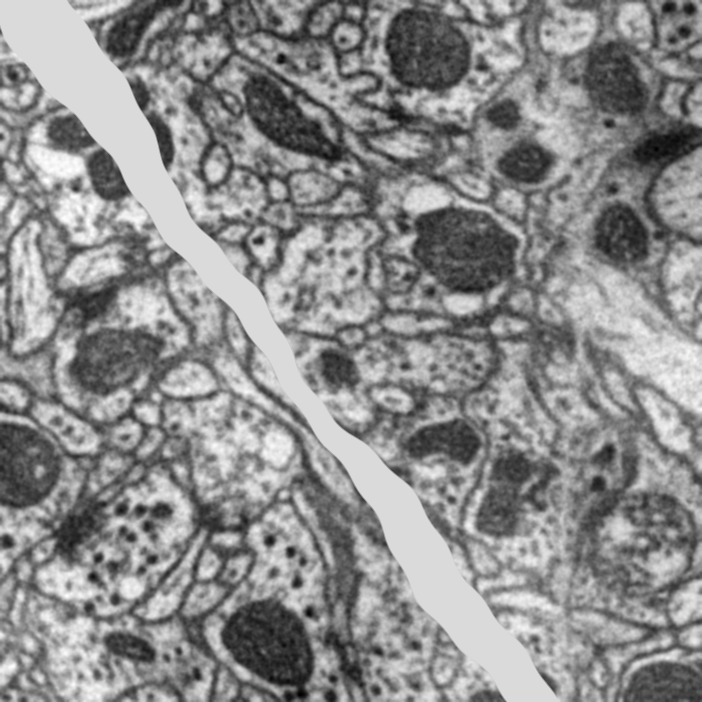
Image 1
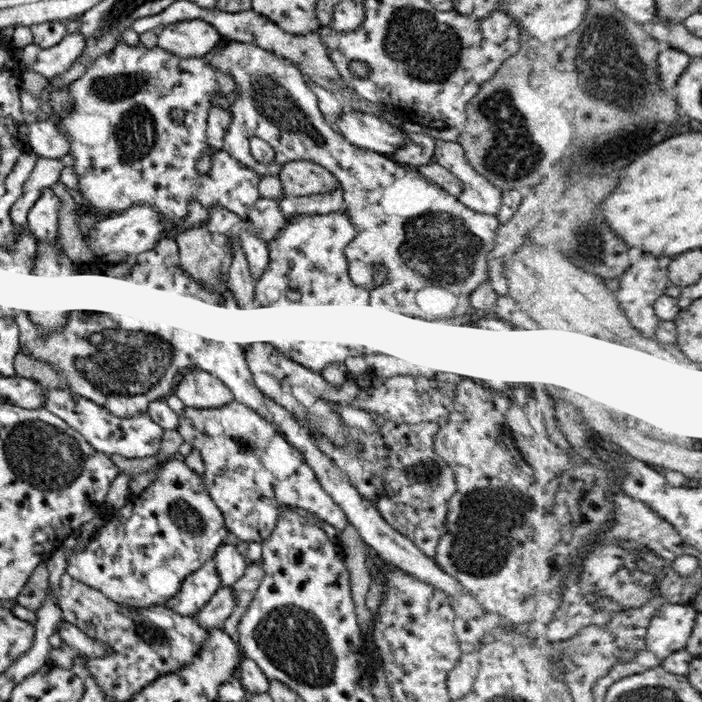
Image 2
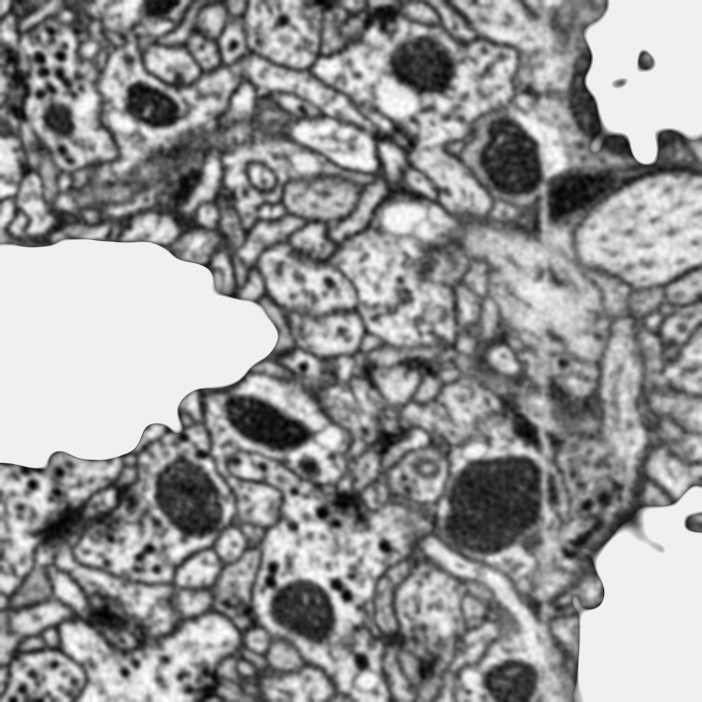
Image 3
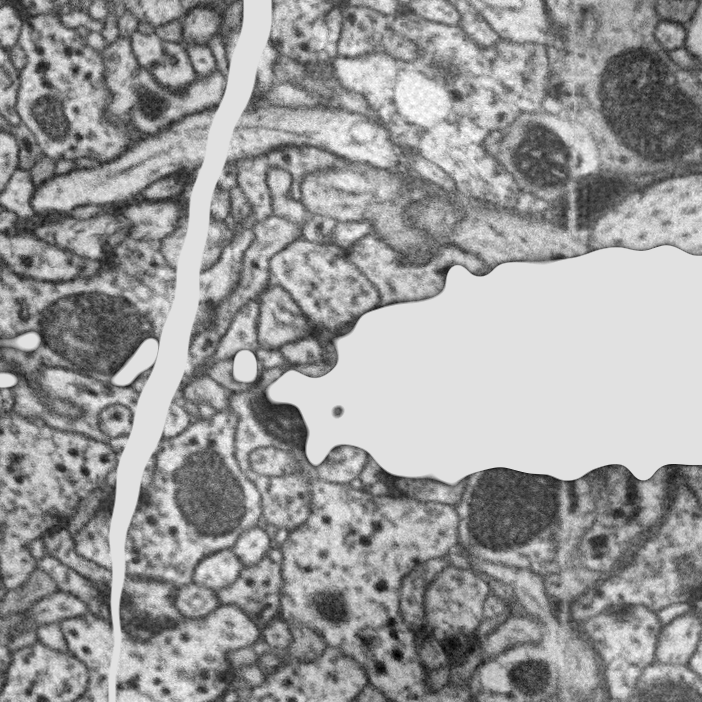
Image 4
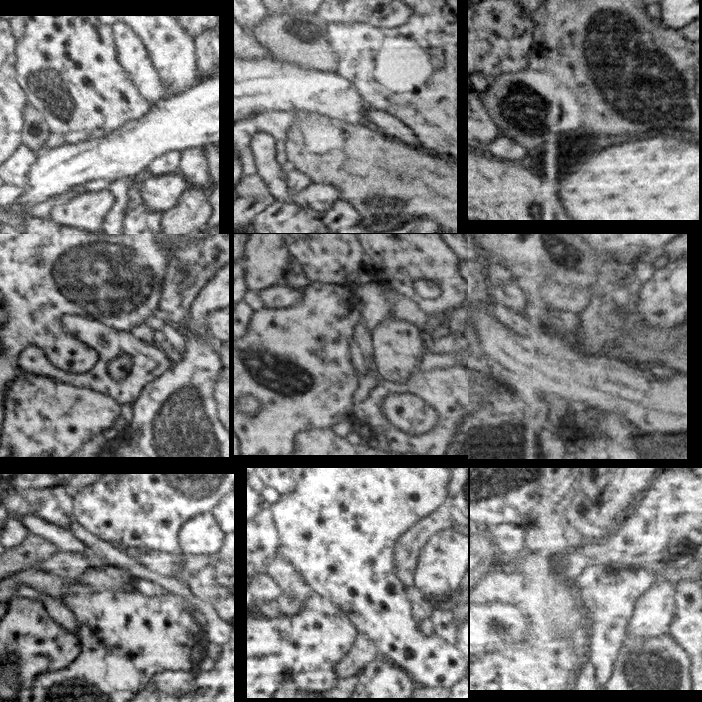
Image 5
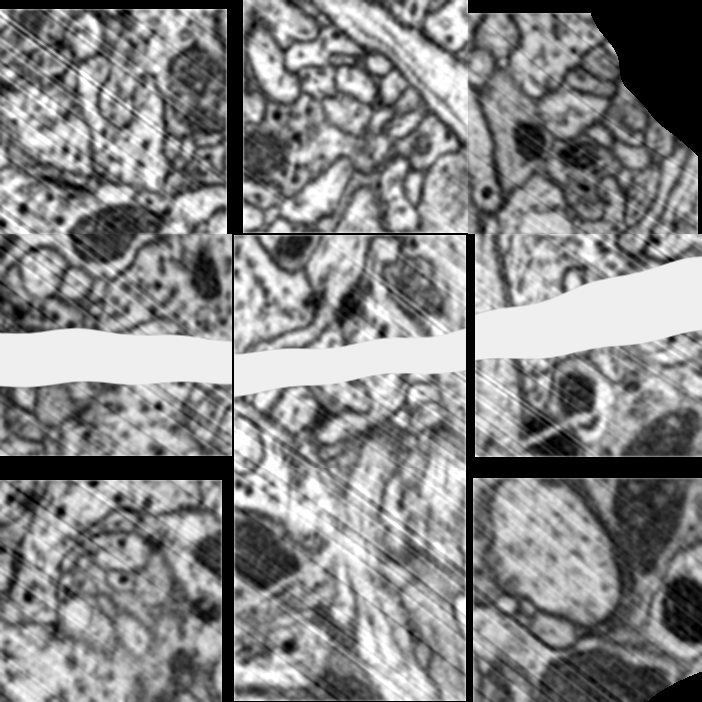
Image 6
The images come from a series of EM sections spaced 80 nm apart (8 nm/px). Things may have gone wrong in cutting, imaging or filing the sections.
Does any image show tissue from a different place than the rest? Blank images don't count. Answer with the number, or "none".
none

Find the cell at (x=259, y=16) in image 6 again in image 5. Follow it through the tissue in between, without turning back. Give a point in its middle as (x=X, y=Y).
(x=85, y=213)

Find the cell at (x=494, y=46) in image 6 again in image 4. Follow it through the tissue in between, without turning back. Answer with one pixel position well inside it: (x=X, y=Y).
(x=199, y=26)

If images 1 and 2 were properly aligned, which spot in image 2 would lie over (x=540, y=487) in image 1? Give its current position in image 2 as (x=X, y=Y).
(x=516, y=526)

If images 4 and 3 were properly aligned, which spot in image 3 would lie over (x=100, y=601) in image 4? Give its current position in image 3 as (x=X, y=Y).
(x=96, y=605)

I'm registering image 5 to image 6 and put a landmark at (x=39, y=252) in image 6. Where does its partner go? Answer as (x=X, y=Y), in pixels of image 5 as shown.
(x=183, y=530)

